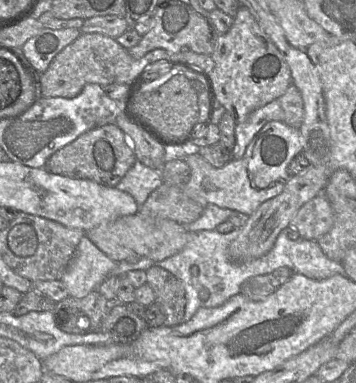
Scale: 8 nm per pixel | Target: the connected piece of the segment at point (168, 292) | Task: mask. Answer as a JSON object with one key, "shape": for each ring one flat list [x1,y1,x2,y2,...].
{"shape":[[153,266,146,270,147,283,155,294,155,303,164,313,166,326,183,322,186,306,185,289,182,282,164,268]]}

